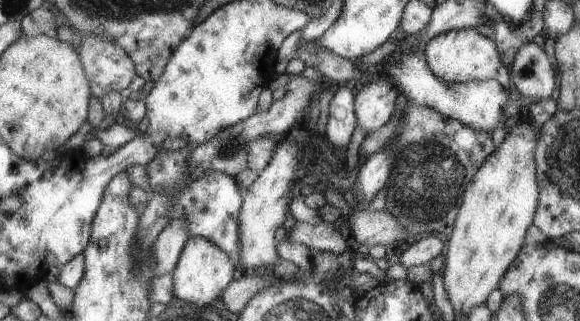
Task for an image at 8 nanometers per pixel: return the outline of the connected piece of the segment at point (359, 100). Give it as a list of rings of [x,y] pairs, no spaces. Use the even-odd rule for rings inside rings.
[[[373,77],[360,84],[354,96],[353,109],[356,114],[356,125],[363,131],[371,132],[380,128],[391,119],[397,91],[387,79]]]

